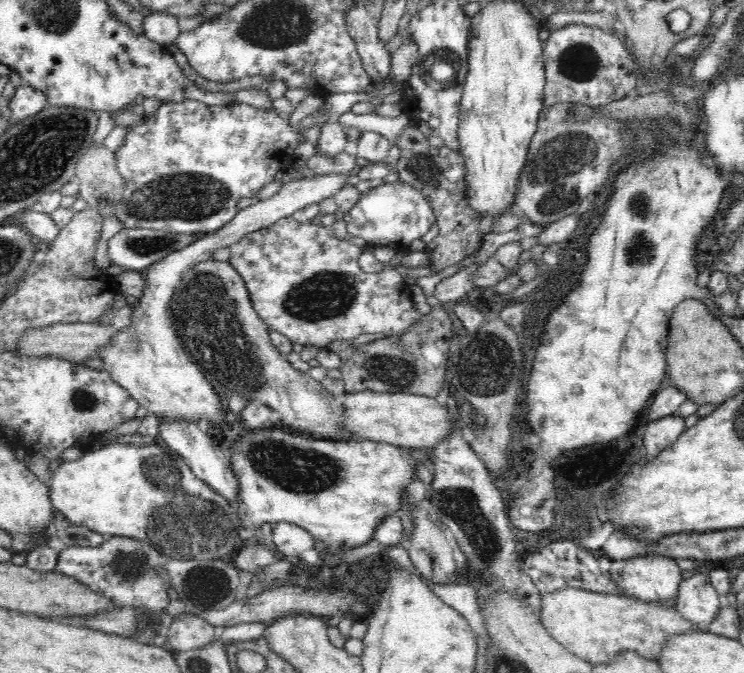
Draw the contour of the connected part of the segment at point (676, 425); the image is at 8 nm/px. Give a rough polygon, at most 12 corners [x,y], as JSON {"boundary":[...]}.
{"boundary":[[669,415],[648,424],[646,460],[656,458],[686,429],[685,418]]}

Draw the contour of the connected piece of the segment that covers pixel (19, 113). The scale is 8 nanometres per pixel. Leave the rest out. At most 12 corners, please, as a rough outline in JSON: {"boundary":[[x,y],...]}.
{"boundary":[[23,84],[8,102],[14,125],[48,106],[46,93]]}

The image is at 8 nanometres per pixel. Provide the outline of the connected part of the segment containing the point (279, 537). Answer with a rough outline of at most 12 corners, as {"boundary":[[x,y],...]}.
{"boundary":[[291,522],[273,524],[277,550],[300,556],[314,548],[312,534]]}

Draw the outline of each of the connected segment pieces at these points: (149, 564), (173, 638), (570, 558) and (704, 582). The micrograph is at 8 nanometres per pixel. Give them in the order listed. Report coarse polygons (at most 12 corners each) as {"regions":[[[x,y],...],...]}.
{"regions":[[[114,535],[66,546],[54,571],[159,613],[170,604],[168,558]],[[185,611],[168,624],[173,652],[204,648],[219,629]],[[570,540],[522,568],[541,593],[566,587],[625,596],[594,555]],[[709,576],[682,579],[676,608],[708,631],[724,599]]]}

